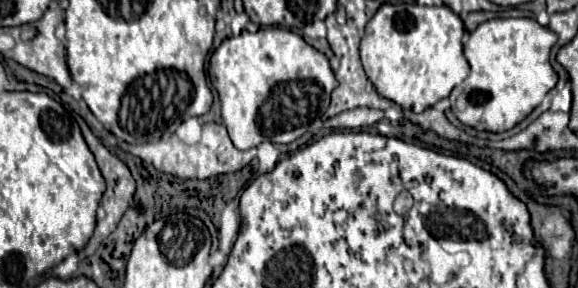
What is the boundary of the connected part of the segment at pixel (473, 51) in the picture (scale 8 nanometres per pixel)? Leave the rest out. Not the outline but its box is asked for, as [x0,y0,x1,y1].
[450,19,558,133]

